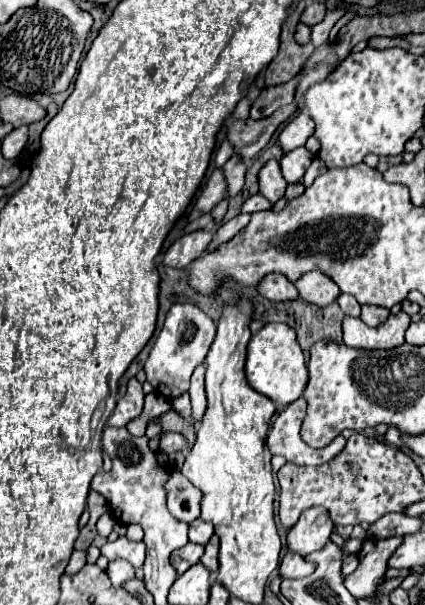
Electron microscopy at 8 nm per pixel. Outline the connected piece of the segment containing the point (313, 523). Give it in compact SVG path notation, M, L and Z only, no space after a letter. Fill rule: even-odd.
M312 507L304 511L298 523L288 531L286 535L288 549L300 555L310 555L330 541L332 529L334 523L330 521L328 511L322 507Z

